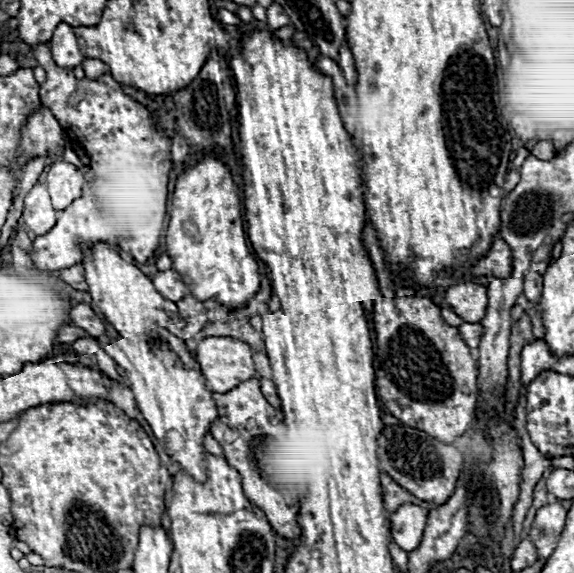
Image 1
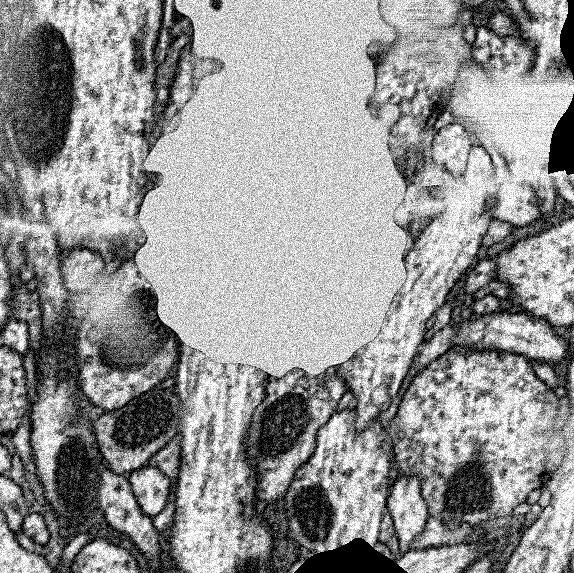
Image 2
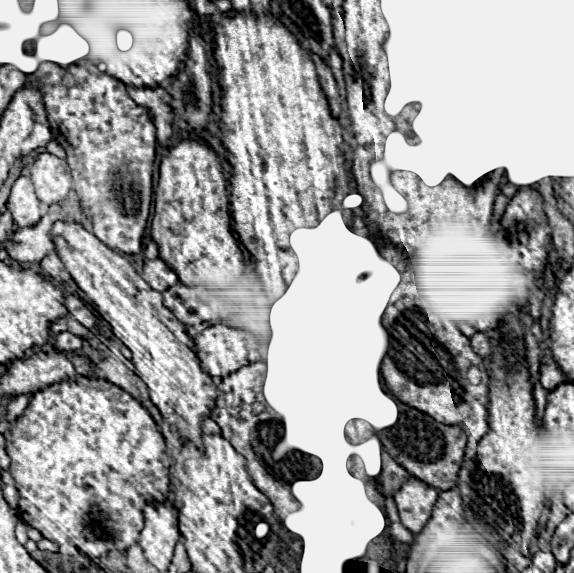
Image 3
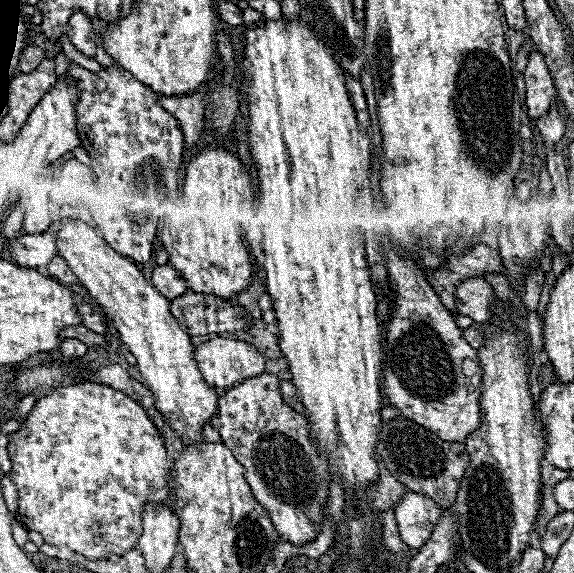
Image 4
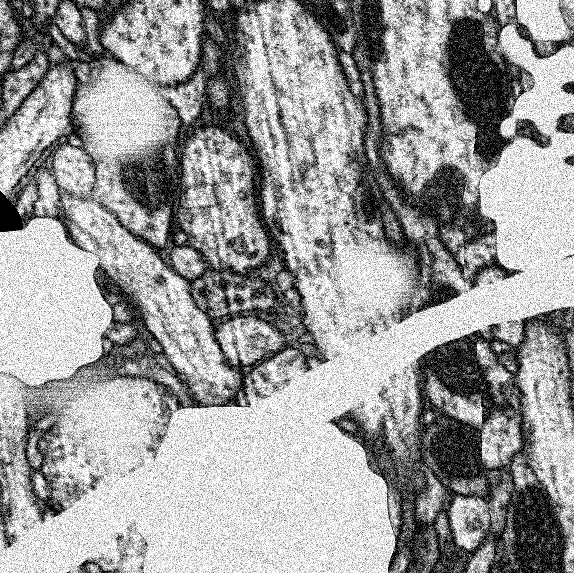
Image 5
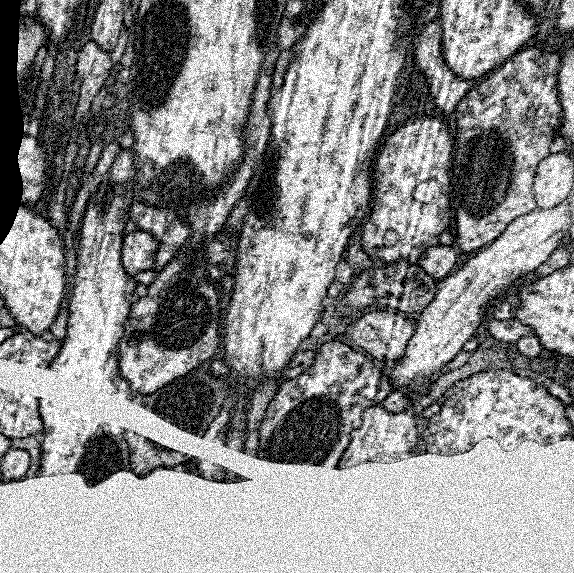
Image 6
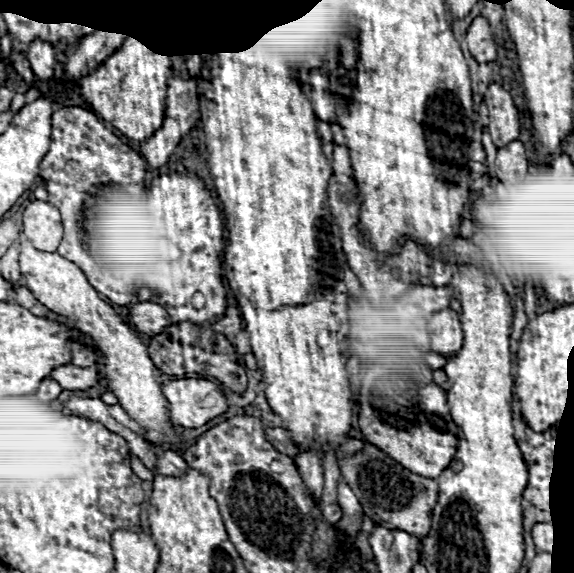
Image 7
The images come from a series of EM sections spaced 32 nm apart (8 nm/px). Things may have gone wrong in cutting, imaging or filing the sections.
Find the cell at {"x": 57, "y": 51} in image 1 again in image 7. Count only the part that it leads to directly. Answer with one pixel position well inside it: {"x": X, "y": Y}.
{"x": 40, "y": 55}

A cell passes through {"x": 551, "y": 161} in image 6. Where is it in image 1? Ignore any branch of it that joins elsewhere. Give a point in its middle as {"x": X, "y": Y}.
{"x": 64, "y": 181}

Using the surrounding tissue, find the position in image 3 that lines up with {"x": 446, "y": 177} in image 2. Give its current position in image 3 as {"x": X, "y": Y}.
{"x": 56, "y": 204}

